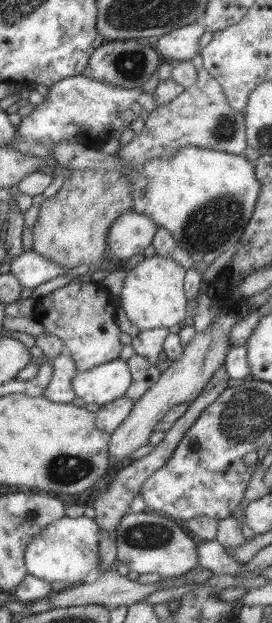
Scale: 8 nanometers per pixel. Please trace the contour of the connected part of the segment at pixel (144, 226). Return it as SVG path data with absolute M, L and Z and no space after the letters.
M134 211L120 214L110 225L106 236L107 253L112 258L129 259L136 253L144 253L151 244L158 223L147 215Z

